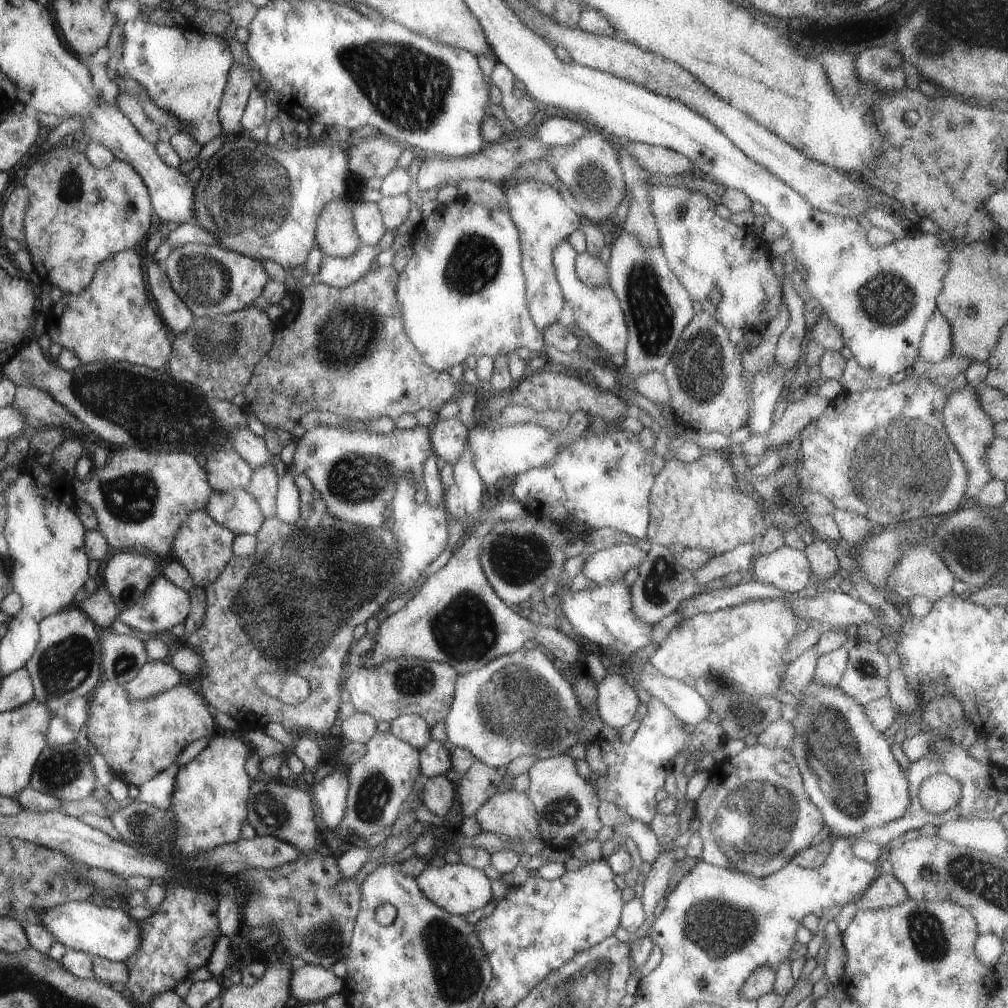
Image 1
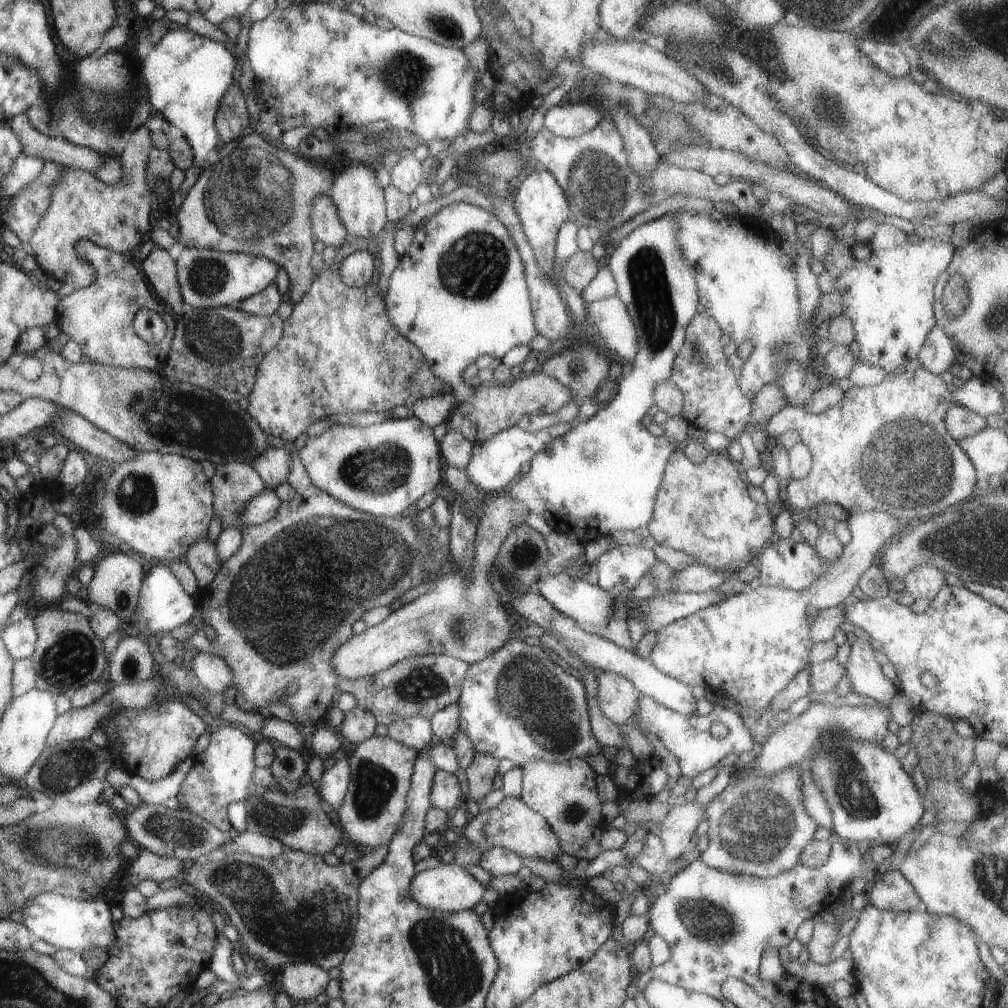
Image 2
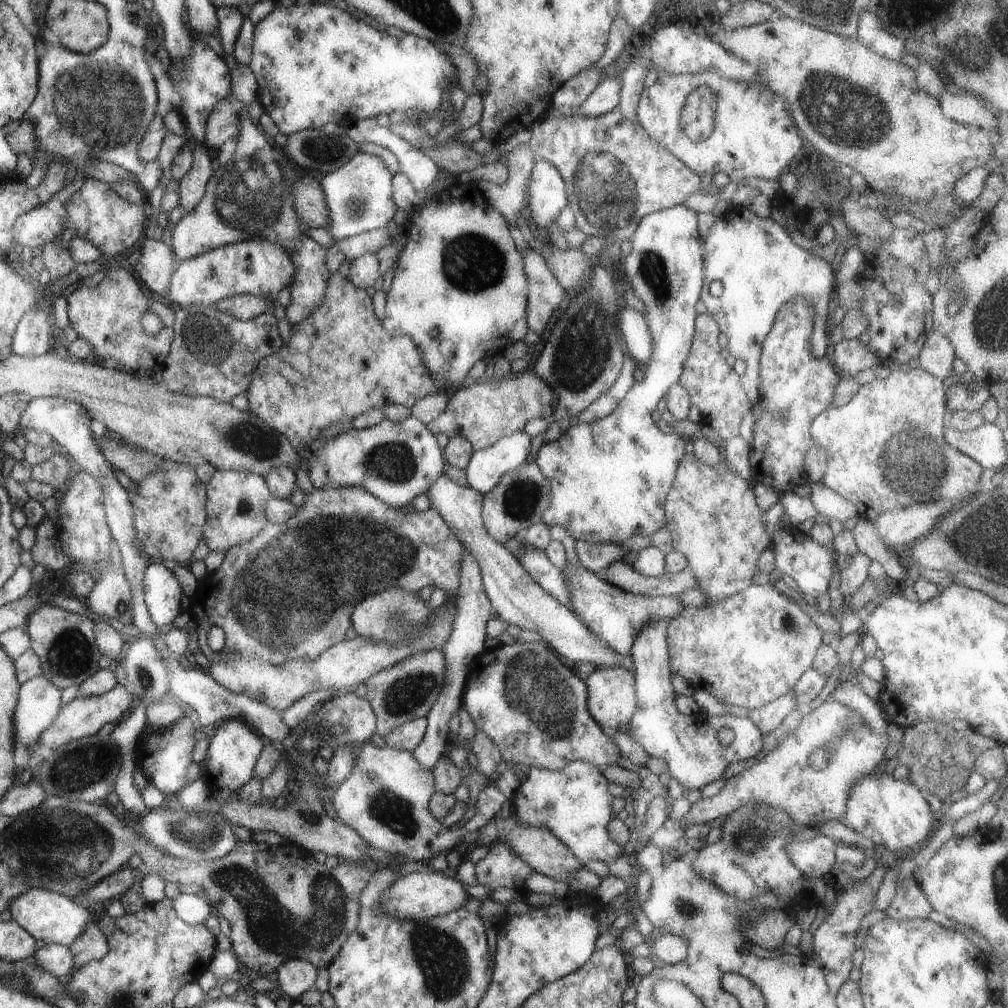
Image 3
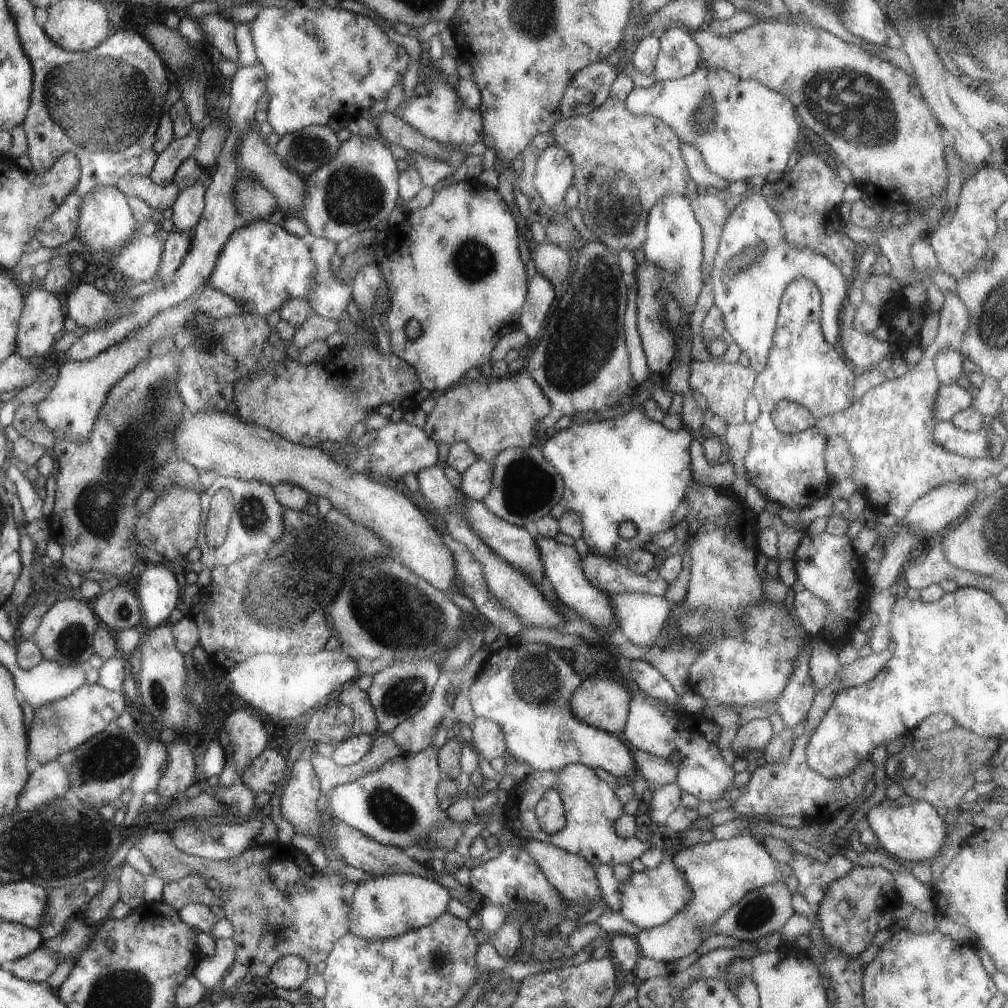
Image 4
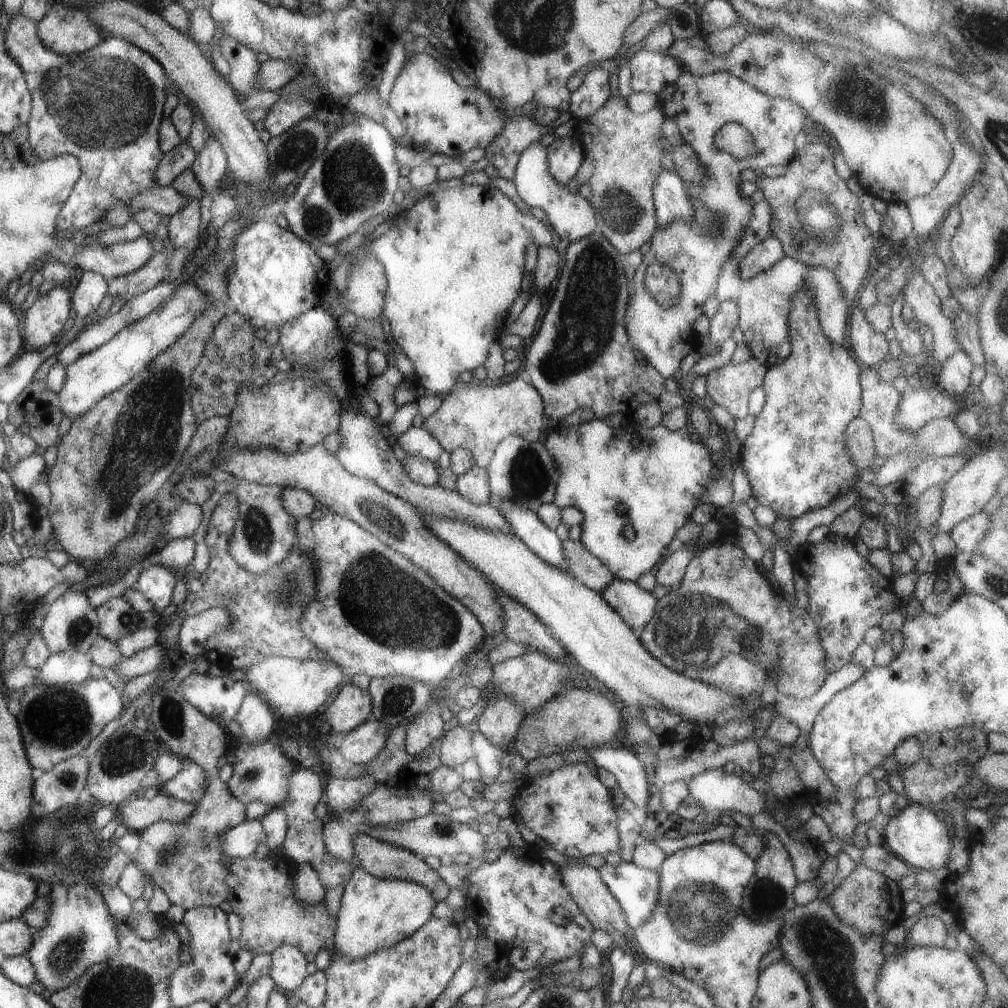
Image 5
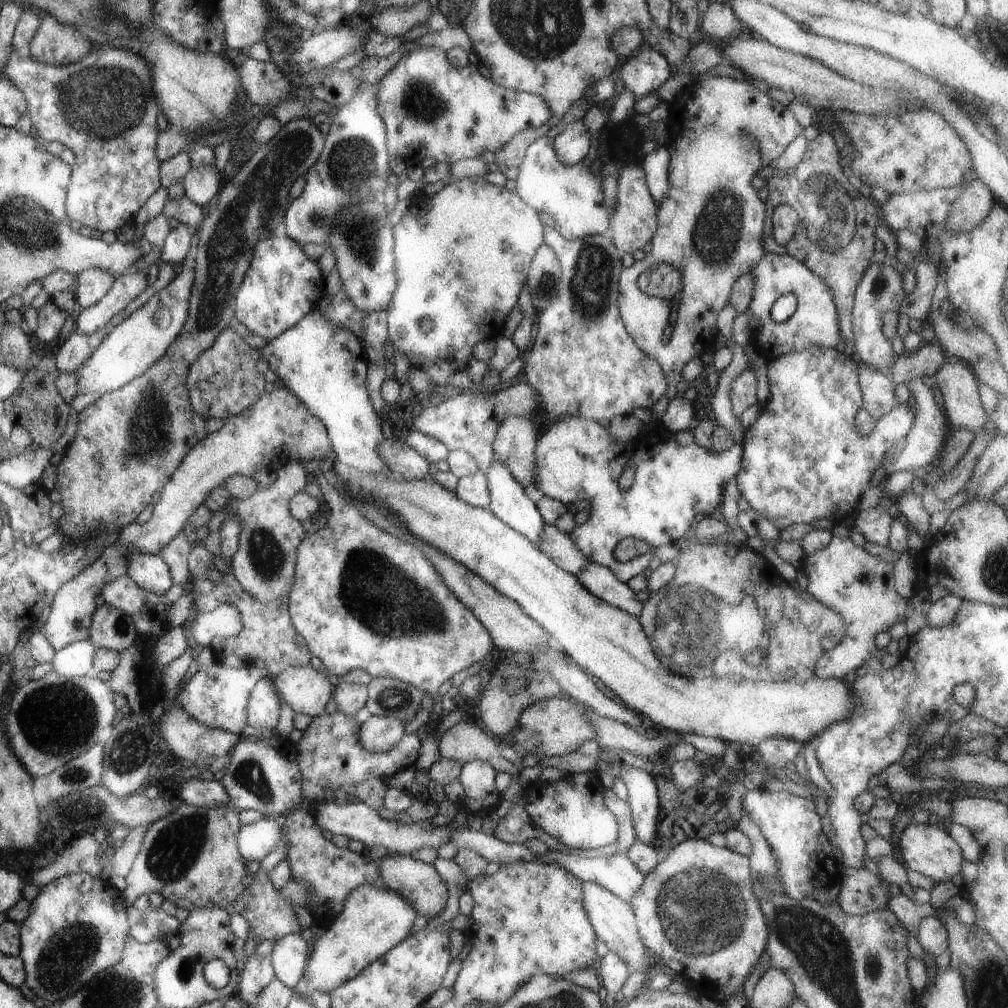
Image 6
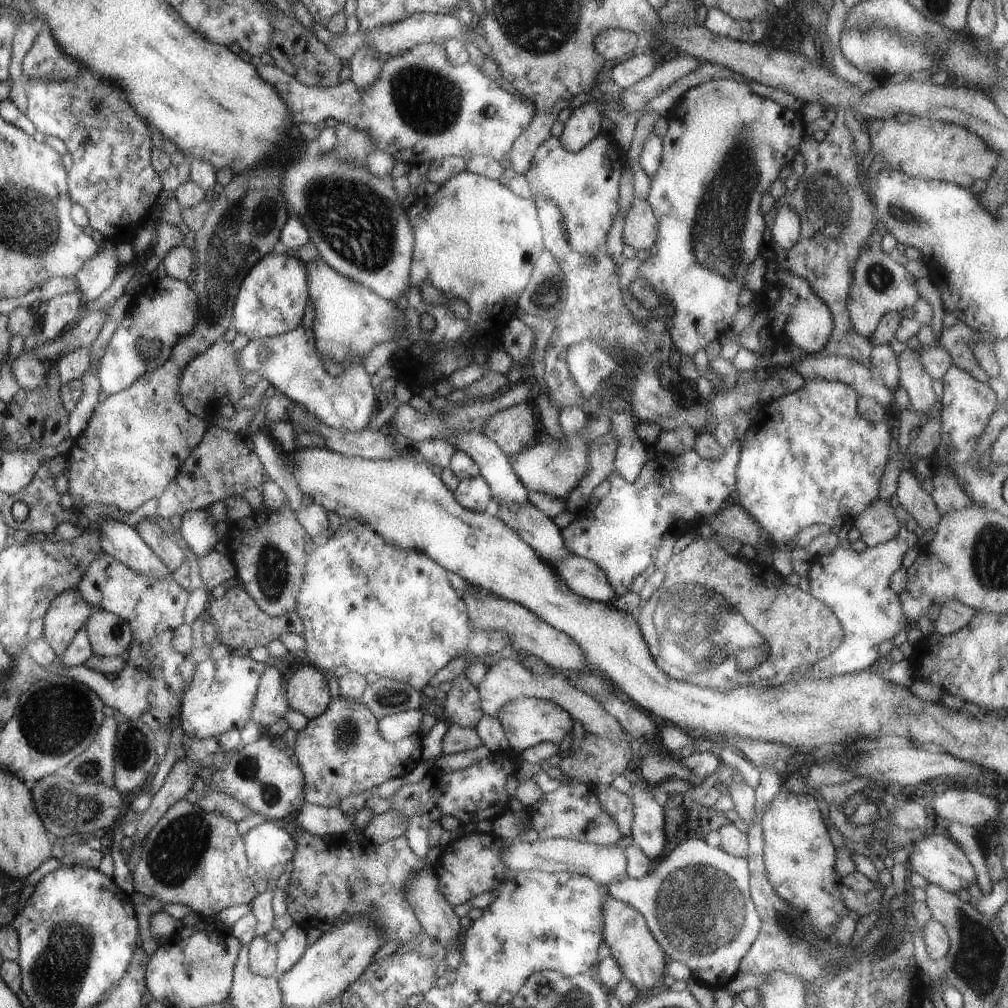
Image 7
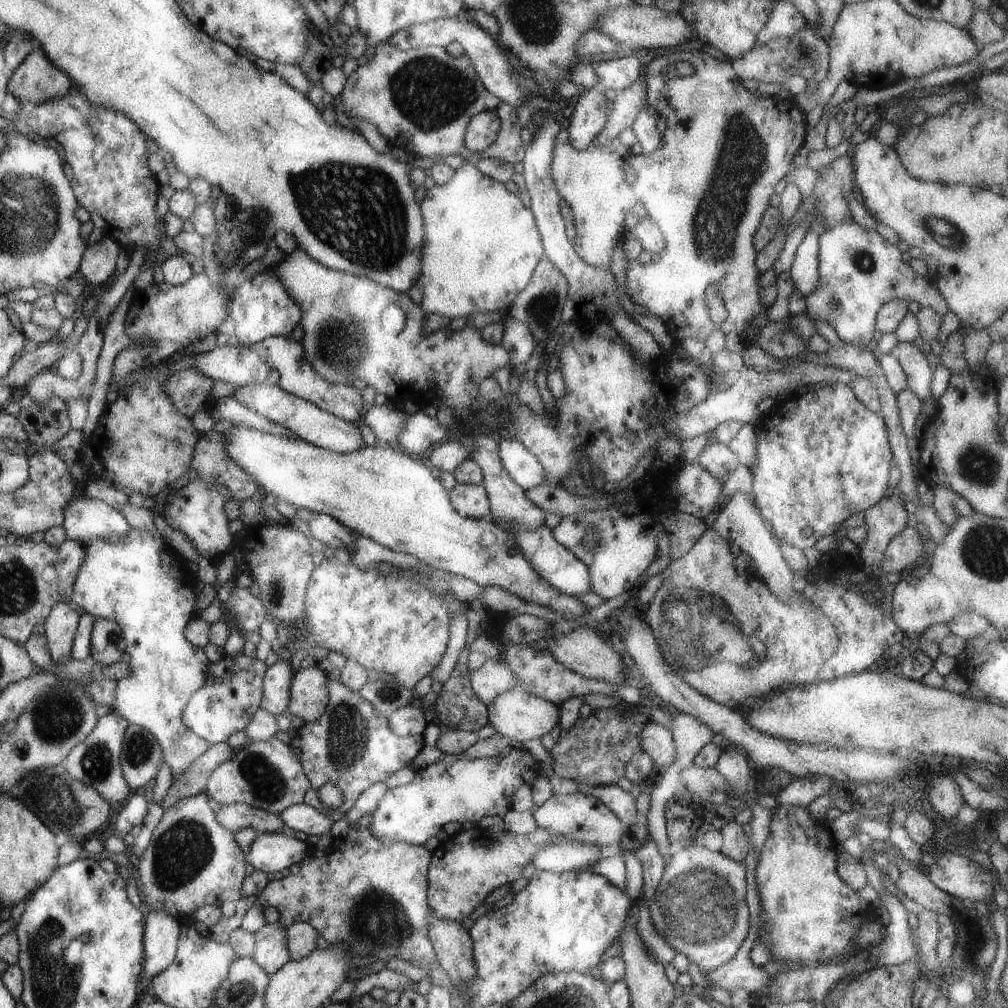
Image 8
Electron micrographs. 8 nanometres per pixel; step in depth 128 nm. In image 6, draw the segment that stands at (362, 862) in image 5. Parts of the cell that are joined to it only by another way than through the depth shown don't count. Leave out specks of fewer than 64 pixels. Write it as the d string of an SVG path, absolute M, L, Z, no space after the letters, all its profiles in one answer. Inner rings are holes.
M386 854L378 860L381 880L389 890L403 897L411 908L426 920L437 917L446 905L448 890L444 880L437 874L432 864L413 860L409 855Z

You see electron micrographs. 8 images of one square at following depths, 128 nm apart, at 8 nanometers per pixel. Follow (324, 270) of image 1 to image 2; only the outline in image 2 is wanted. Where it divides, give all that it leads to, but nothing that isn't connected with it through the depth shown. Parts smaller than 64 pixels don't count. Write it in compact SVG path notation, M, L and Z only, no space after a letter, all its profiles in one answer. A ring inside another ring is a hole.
M355 251L341 260L337 270L339 280L347 287L364 286L376 277L377 263L367 251Z

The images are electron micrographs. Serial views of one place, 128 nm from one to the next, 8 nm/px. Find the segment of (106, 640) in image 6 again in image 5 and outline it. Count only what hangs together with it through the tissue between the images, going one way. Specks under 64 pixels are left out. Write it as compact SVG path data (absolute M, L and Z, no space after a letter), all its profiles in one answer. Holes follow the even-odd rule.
M123 596L109 598L95 607L94 611L98 635L114 643L131 634L143 618Z

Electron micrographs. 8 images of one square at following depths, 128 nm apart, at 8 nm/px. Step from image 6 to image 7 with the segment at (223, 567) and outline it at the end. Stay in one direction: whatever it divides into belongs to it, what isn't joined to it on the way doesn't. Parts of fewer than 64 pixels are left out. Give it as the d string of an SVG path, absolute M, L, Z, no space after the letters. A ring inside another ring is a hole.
M236 584L228 589L219 599L212 598L208 602L205 614L209 616L209 624L215 626L217 631L216 643L228 644L234 650L237 648L245 648L248 651L253 647L266 647L271 640L279 639L279 634L287 634L287 632L302 632L302 624L299 617L289 611L284 615L272 617L265 614L257 603Z

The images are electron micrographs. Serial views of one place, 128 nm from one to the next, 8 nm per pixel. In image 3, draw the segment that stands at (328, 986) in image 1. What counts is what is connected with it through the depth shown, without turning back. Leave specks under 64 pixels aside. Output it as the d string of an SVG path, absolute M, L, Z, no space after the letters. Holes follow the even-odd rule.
M294 958L282 962L271 976L275 980L277 993L286 995L290 1001L295 1001L302 992L314 986L316 972L317 969L310 962L305 959Z

